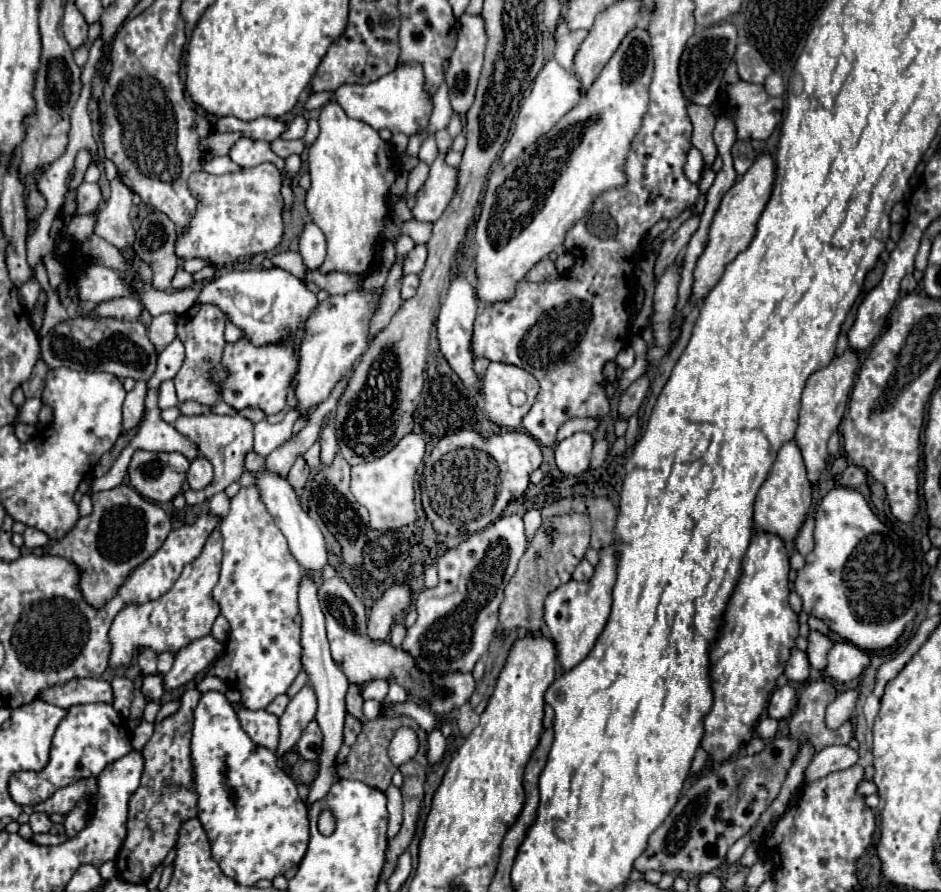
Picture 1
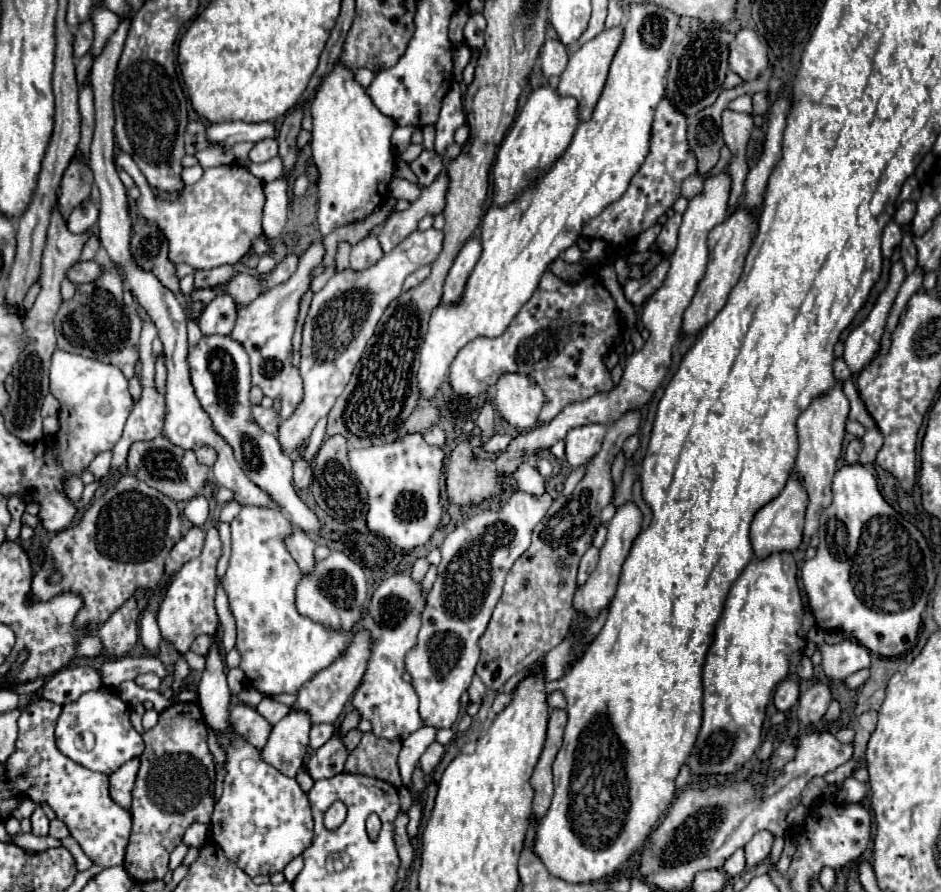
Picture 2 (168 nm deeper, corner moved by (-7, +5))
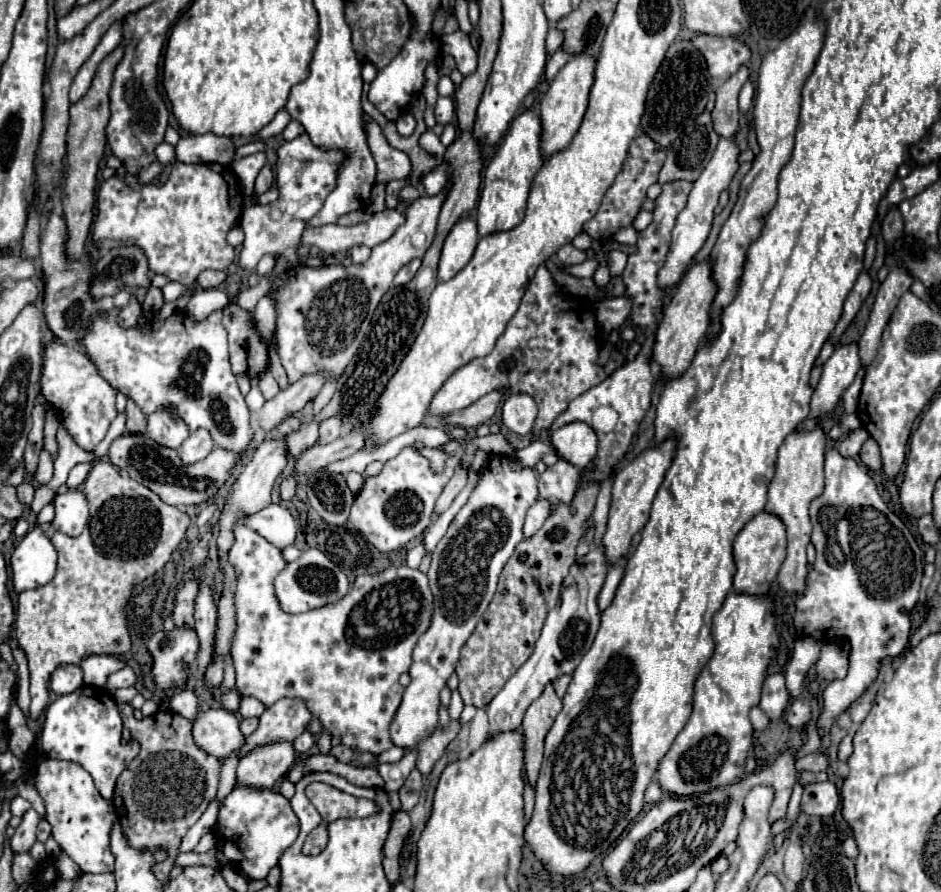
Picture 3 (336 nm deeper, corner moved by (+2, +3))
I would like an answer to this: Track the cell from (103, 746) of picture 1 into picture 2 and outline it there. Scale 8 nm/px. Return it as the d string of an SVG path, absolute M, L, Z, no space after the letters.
M104 686L96 692L82 694L76 702L64 704L55 729L56 746L76 764L112 774L126 760L136 758L144 750L142 736L130 724L130 708L118 698L116 690Z

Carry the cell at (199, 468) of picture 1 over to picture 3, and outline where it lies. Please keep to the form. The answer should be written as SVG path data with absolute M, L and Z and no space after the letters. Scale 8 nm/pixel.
M197 428L197 432L191 432L189 438L185 440L185 444L181 444L179 448L179 456L183 460L183 464L195 464L199 460L203 460L211 450L213 450L213 438L209 436L209 432L205 432L205 428Z

